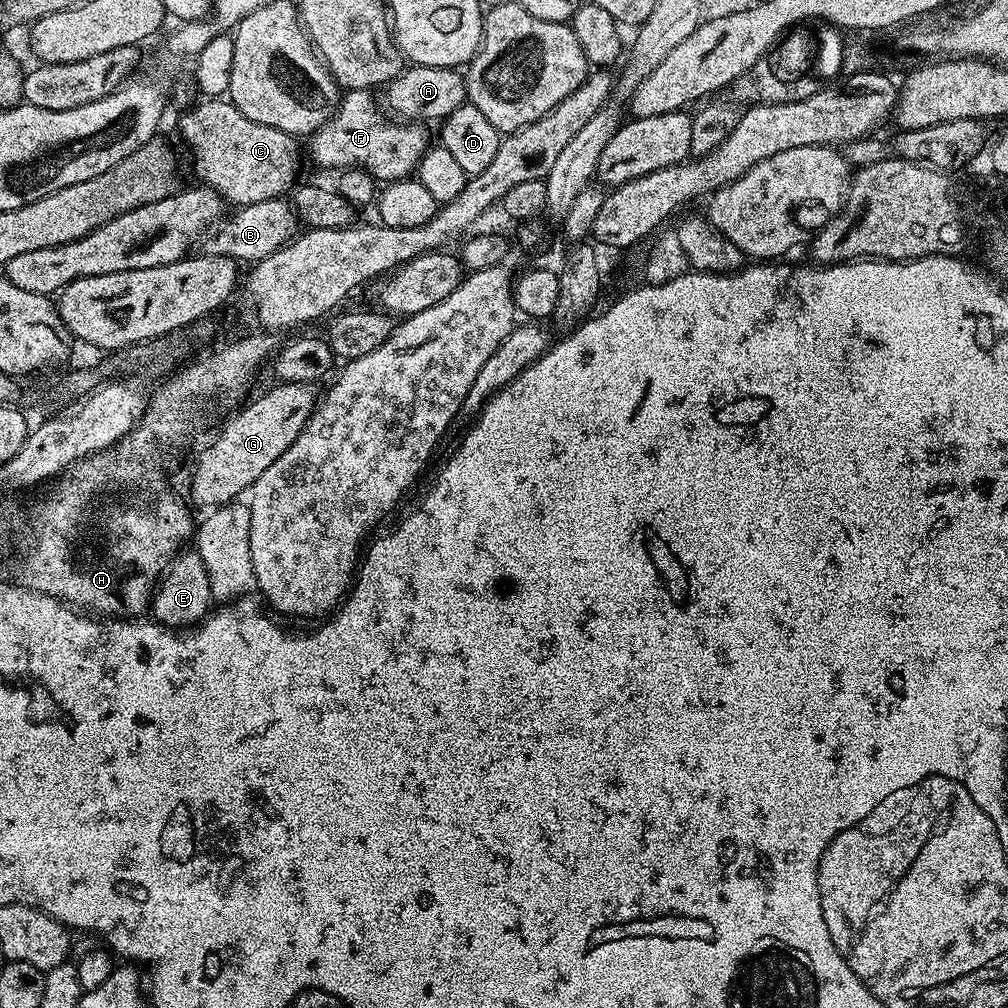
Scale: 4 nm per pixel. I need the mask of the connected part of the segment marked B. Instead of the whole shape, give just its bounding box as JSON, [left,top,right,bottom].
[202,198,298,262]

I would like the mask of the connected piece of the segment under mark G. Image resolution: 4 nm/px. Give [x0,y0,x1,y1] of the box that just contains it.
[192,382,317,510]

